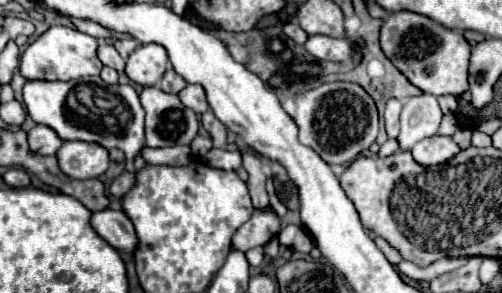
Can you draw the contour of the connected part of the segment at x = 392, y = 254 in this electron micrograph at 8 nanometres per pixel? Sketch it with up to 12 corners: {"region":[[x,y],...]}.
{"region":[[375,237],[375,245],[383,251],[389,263],[397,265],[403,261],[397,249],[385,239]]}

